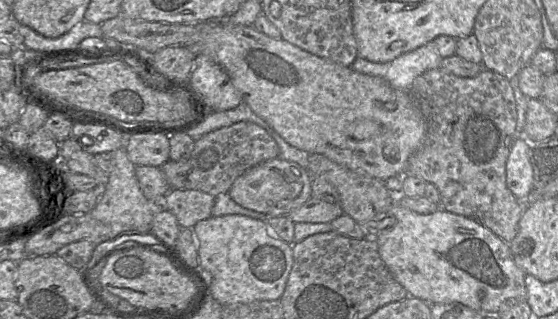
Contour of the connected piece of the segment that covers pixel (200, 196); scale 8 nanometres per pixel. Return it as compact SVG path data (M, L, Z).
M171 189L166 200L180 227L190 228L212 216L215 197L200 190Z

